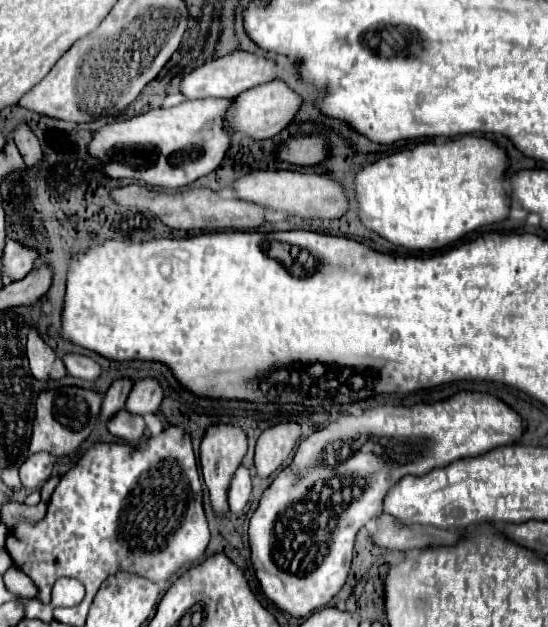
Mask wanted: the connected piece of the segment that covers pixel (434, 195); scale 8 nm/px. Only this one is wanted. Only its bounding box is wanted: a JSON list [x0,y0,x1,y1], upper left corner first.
[354,136,508,250]

